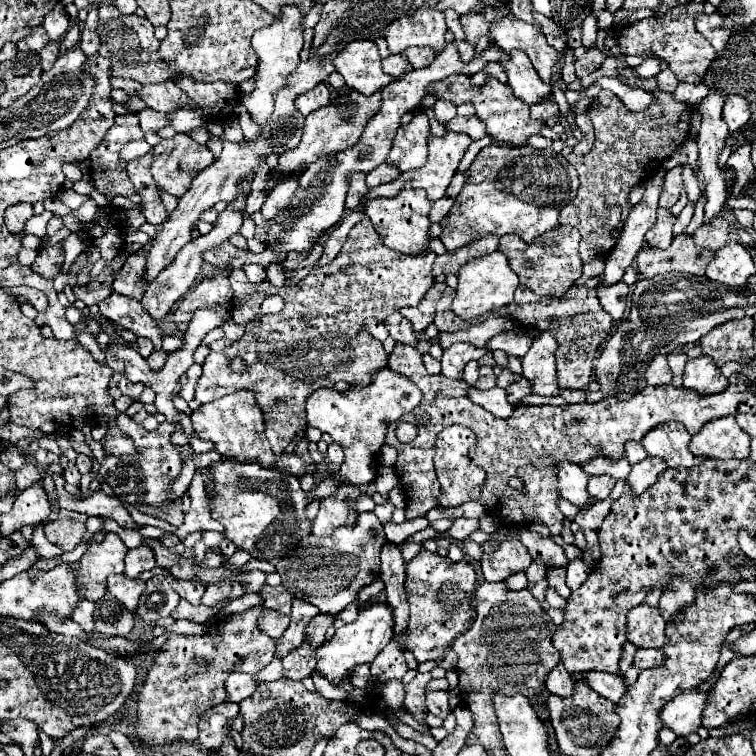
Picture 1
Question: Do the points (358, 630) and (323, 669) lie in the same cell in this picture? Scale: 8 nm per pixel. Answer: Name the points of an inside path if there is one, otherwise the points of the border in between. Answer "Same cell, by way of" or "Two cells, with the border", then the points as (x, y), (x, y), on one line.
Same cell, by way of (349, 647)

